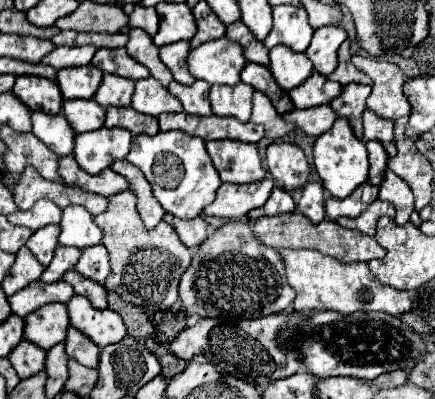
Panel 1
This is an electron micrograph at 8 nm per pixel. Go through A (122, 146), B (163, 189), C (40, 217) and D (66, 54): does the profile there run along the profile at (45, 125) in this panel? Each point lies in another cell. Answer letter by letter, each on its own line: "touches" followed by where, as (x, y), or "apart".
A: touches (73, 144)
B: apart
C: apart
D: apart

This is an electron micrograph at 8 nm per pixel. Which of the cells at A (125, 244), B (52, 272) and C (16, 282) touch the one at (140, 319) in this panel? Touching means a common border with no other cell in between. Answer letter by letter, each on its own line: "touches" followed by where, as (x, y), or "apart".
A: touches (130, 303)
B: apart
C: apart

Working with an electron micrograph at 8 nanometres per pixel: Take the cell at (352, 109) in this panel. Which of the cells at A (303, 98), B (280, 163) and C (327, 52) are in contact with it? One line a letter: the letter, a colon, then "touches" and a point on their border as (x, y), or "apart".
A: touches (336, 96)
B: apart
C: apart

